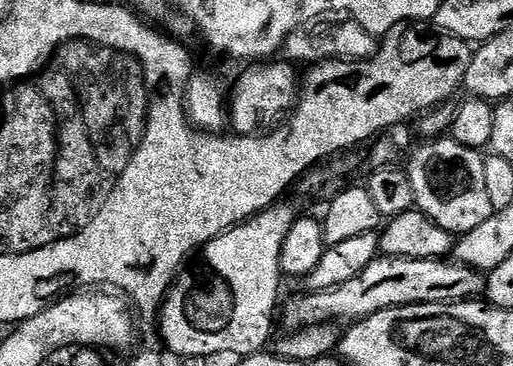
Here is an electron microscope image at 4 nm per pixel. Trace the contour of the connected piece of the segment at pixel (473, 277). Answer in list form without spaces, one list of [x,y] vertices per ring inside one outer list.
[[[382,255],[364,269],[362,275],[358,275],[352,281],[344,281],[344,285],[333,287],[327,291],[315,291],[313,293],[302,293],[299,299],[294,299],[286,307],[286,312],[281,312],[280,323],[287,328],[287,332],[301,331],[303,327],[316,327],[319,325],[330,325],[334,319],[350,319],[346,321],[357,321],[367,319],[372,313],[380,313],[384,309],[403,307],[413,303],[460,303],[463,301],[474,301],[486,290],[487,276],[477,271],[475,267],[467,267],[466,264],[457,261],[451,263],[442,257],[432,259],[397,259],[391,255]]]

